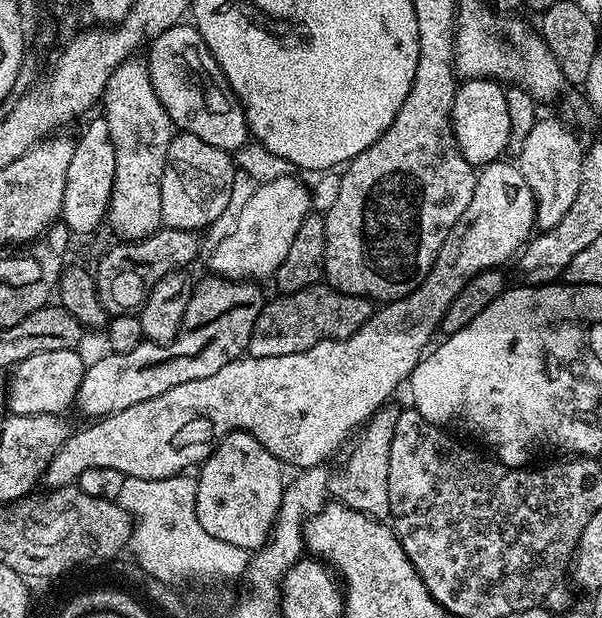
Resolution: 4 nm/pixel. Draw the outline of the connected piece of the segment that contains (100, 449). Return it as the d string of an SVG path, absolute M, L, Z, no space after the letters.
M499 160L485 165L479 171L474 188L474 197L470 200L470 204L462 220L453 228L451 235L446 238L446 242L442 246L442 250L438 254L436 264L430 270L430 274L426 276L410 295L404 296L401 300L385 303L381 307L384 308L381 312L380 309L373 311L371 318L350 338L346 338L345 340L323 340L314 346L310 346L310 350L302 350L298 354L286 354L282 358L254 358L253 356L245 355L241 359L222 366L222 370L218 370L216 374L210 374L210 378L198 378L194 382L182 382L182 386L174 386L170 390L166 390L166 394L158 394L158 398L150 398L146 402L138 402L138 406L126 406L126 410L118 410L117 412L111 412L108 416L99 417L95 422L89 423L92 424L89 428L84 428L81 432L73 431L69 435L68 440L58 450L58 454L54 454L54 458L48 463L48 469L44 471L42 477L43 483L45 485L48 483L47 487L49 489L75 485L80 479L82 470L90 470L94 466L110 466L110 470L118 470L124 477L133 476L134 478L146 478L147 480L161 480L162 478L178 476L187 473L187 468L193 467L192 469L195 469L197 466L203 464L216 451L216 447L219 446L220 441L229 432L249 432L254 438L258 438L258 442L262 442L262 446L266 446L266 450L270 450L270 454L277 456L280 459L280 463L285 466L293 464L296 470L321 467L325 462L328 462L324 460L330 459L339 450L340 443L352 431L355 433L361 426L369 423L372 417L391 401L388 399L395 394L396 387L403 380L405 383L411 377L413 370L416 369L417 364L420 363L422 357L425 355L426 349L433 343L432 335L437 335L440 323L450 306L450 302L454 302L454 298L458 298L458 294L462 294L462 286L466 286L466 282L470 282L470 278L474 278L487 268L500 268L504 266L504 263L512 255L513 259L523 249L524 245L533 235L536 228L536 199L519 167L513 163L510 165L506 162L510 163L506 160Z

